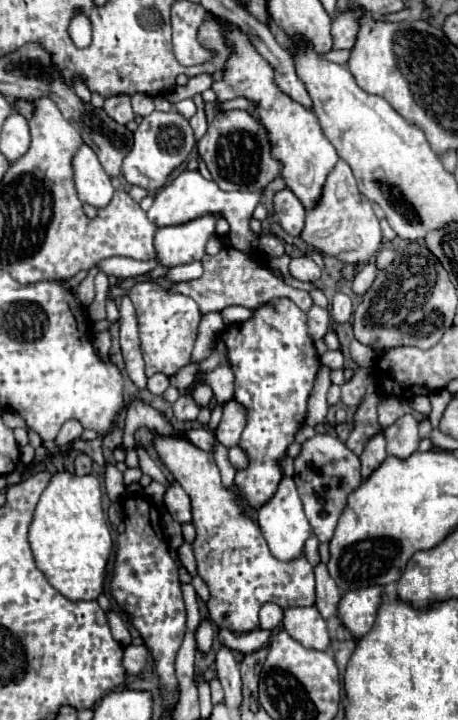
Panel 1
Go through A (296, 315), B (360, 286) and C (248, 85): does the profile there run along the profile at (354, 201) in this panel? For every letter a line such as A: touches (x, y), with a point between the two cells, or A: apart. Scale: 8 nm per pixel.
A: apart
B: touches (367, 262)
C: touches (322, 186)

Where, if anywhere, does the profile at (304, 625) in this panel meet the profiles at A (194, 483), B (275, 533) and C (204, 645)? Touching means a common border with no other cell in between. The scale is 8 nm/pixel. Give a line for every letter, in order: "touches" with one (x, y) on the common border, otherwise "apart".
A: touches (298, 606)
B: apart
C: apart

